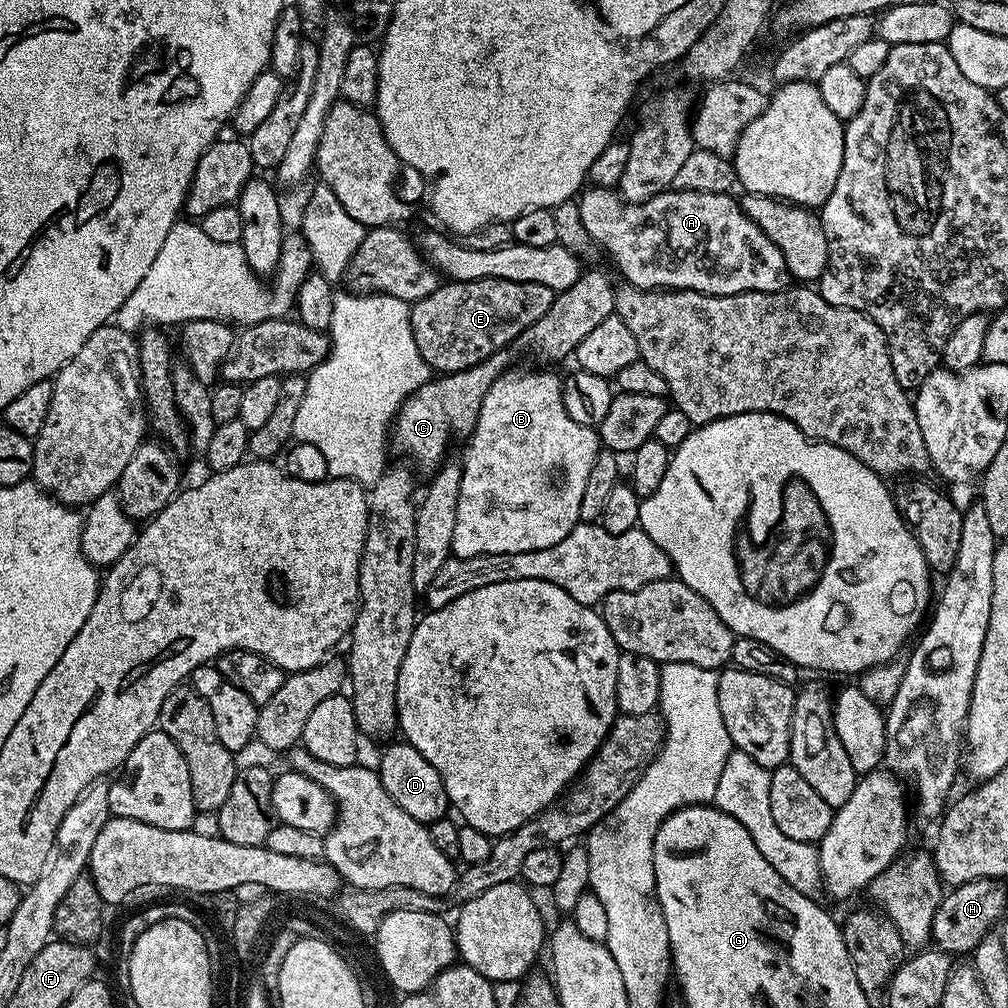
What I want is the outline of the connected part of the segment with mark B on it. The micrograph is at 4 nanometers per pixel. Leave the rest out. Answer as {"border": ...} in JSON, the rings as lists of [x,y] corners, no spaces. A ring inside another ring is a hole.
{"border":[[[509,370],[500,373],[490,390],[484,395],[484,401],[478,414],[478,422],[471,436],[467,437],[468,453],[462,459],[462,486],[458,490],[458,518],[454,518],[454,542],[452,556],[455,558],[474,558],[482,554],[522,554],[530,550],[546,550],[546,546],[554,546],[570,534],[570,530],[580,520],[582,493],[586,490],[586,478],[590,478],[590,470],[594,467],[594,458],[602,447],[597,429],[582,426],[582,422],[574,422],[566,414],[566,406],[562,402],[560,386],[562,380],[552,372],[515,372]]]}

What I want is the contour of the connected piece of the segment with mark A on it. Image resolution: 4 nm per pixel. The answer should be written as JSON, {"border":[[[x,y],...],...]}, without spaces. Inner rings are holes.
{"border":[[[588,186],[579,193],[578,214],[582,214],[582,226],[586,226],[586,234],[590,234],[593,242],[599,247],[601,244],[612,255],[613,262],[620,267],[620,272],[624,275],[623,279],[639,288],[654,288],[657,290],[685,288],[702,294],[710,294],[711,296],[733,296],[743,292],[783,292],[785,288],[789,287],[790,277],[786,266],[786,258],[782,258],[782,250],[778,250],[778,246],[774,246],[774,242],[770,242],[770,238],[766,238],[766,234],[762,234],[760,227],[744,213],[741,201],[739,199],[735,200],[734,197],[735,195],[726,192],[722,194],[706,194],[705,192],[695,192],[694,190],[686,192],[669,190],[641,204],[629,204],[620,195],[619,191],[611,188]]]}

